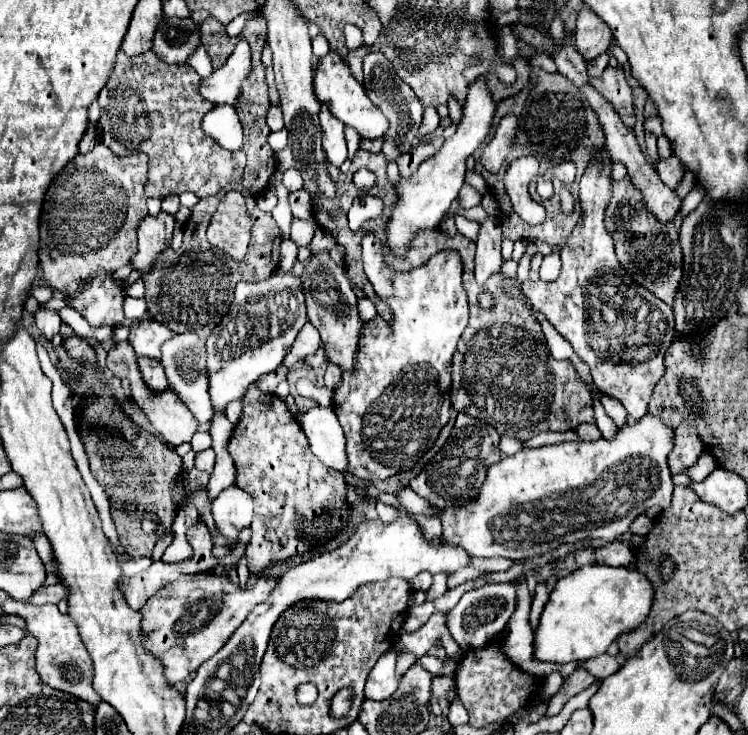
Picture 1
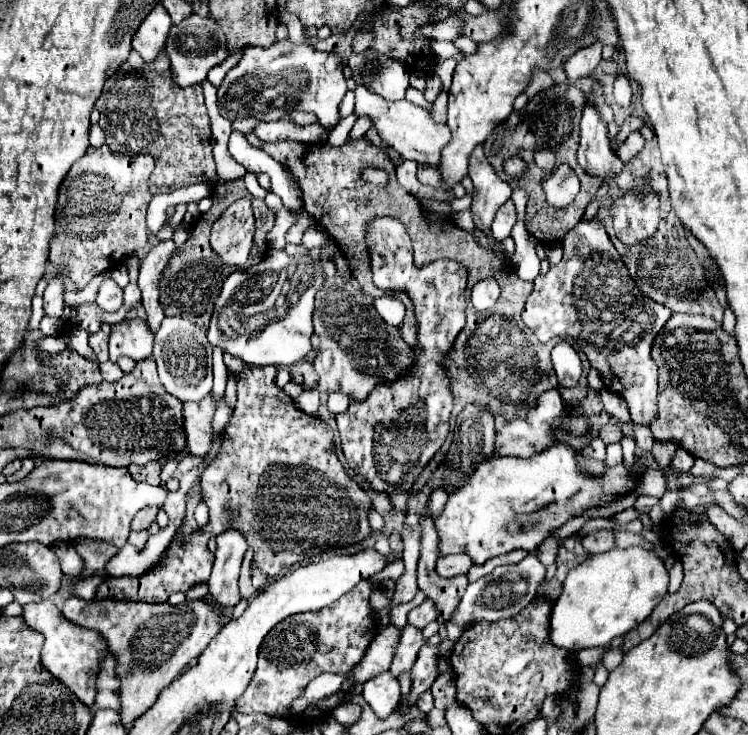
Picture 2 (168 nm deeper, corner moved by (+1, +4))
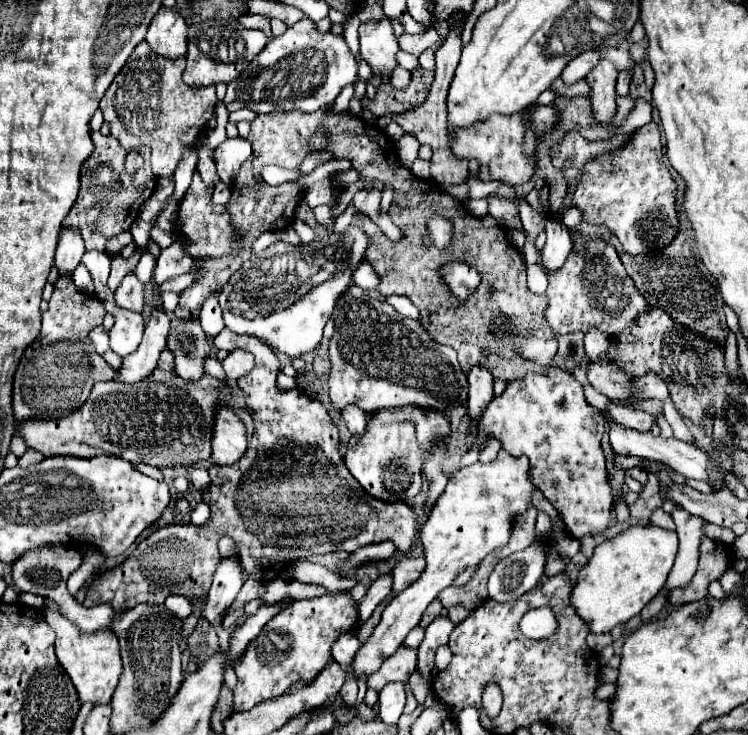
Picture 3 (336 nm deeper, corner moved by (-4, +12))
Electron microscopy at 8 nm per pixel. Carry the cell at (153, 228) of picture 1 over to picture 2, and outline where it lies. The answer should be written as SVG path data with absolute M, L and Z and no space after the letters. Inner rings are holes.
M163 240L141 260L141 266L139 266L137 284L141 288L143 308L147 312L147 324L153 334L157 332L161 320L165 318L161 302L159 302L159 278L161 278L165 264L169 262L173 250L175 250L173 240Z

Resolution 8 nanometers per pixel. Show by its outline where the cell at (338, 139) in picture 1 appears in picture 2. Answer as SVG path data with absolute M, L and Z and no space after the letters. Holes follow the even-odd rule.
M291 40L273 42L269 48L247 48L241 62L227 72L227 78L217 90L217 104L219 112L227 120L241 120L241 118L257 118L263 122L281 120L291 114L291 110L305 110L313 112L319 118L319 124L333 130L339 122L339 102L347 94L347 80L343 76L341 56L335 52L319 52L307 44L293 44Z

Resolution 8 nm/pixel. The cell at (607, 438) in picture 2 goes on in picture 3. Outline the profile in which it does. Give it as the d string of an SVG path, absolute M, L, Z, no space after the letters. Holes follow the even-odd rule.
M614 404L612 408L612 420L620 420L622 426L626 428L638 428L638 430L650 430L650 426L654 424L654 416L648 416L648 412L642 410L634 410L634 408L626 408L620 404Z

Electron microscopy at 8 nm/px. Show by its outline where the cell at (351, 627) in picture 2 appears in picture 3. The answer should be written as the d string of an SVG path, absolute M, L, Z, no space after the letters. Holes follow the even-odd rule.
M328 592L314 600L296 600L284 608L258 640L250 644L238 662L238 686L234 690L234 710L250 710L262 700L280 696L298 680L314 680L332 660L332 644L358 626L356 600L348 592Z

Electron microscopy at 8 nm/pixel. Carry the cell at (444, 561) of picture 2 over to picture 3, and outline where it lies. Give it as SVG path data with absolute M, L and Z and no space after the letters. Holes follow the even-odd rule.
M402 556L400 562L394 564L392 568L392 574L394 574L394 588L392 588L392 594L390 596L396 596L400 594L402 590L406 590L414 580L418 580L422 576L426 568L426 560L420 556L420 558L408 558L408 556Z

